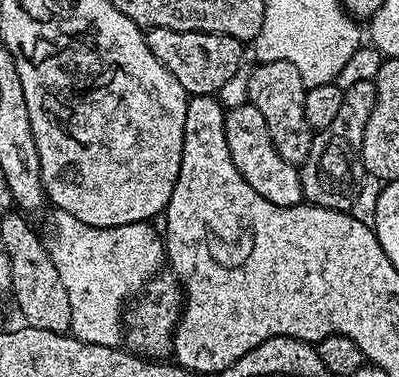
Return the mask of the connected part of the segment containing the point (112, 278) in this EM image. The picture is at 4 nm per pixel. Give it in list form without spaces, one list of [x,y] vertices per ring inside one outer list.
[[[60,210],[54,211],[52,214],[54,215],[53,242],[51,240],[50,254],[71,304],[69,332],[78,340],[88,344],[118,347],[123,340],[123,313],[126,311],[127,305],[134,297],[144,292],[145,285],[162,271],[163,261],[166,259],[162,233],[158,229],[156,232],[152,228],[154,225],[149,222],[96,228],[87,226],[87,222],[79,222],[79,218]]]

